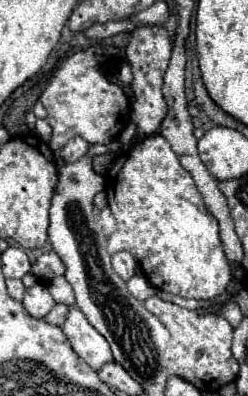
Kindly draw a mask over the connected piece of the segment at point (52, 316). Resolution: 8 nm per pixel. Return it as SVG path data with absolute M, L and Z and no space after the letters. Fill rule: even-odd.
M56 304L48 314L46 314L46 322L48 324L54 324L54 326L62 326L64 320L66 320L66 312L68 312L68 306L64 304Z

